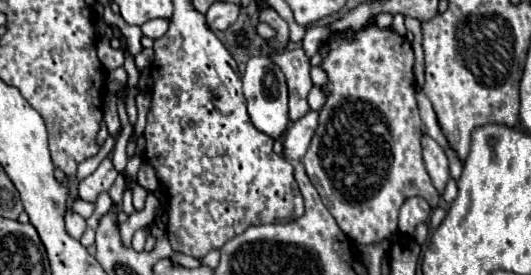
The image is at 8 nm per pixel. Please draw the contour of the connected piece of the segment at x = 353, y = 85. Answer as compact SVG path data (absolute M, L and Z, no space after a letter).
M371 16L371 20L359 30L351 30L351 40L343 36L349 30L333 30L333 38L321 42L319 54L323 62L319 66L327 74L327 82L323 84L327 100L319 108L319 126L303 158L305 172L317 188L325 208L337 220L339 228L363 246L381 242L397 232L399 208L407 198L423 196L431 208L437 208L439 204L439 192L435 190L421 158L421 118L413 86L413 48L409 40L393 28L377 28L375 18L377 16Z

